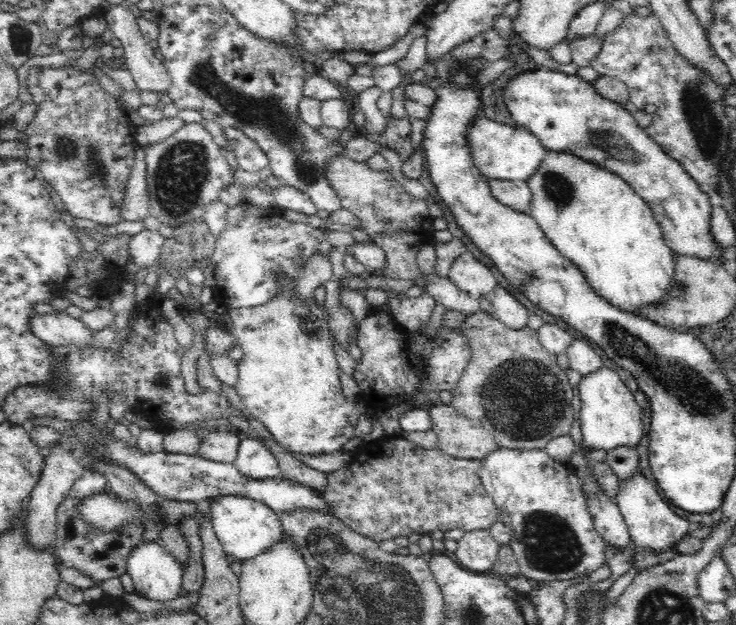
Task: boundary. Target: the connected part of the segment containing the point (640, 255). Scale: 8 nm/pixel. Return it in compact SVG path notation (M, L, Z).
M546 150L542 164L526 182L532 191L528 214L540 225L546 238L583 272L598 296L622 312L640 316L640 308L658 304L672 288L676 253L664 242L664 233L652 209L622 178L573 154Z

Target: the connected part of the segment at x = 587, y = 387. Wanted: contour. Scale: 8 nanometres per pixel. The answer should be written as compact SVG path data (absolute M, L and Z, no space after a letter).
M602 365L597 372L581 376L576 389L576 400L582 435L590 450L604 449L608 453L622 446L636 449L640 445L644 436L643 413L617 372Z

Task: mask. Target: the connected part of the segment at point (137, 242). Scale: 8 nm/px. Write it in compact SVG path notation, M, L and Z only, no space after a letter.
M142 229L129 241L129 259L142 270L153 270L153 265L158 260L164 237L157 230Z

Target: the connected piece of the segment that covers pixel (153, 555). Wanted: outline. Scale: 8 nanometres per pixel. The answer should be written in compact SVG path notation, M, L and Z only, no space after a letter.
M146 542L144 545L134 547L127 558L126 570L132 577L134 592L138 596L148 598L148 600L158 600L158 602L168 602L168 600L179 597L184 568L156 542Z

